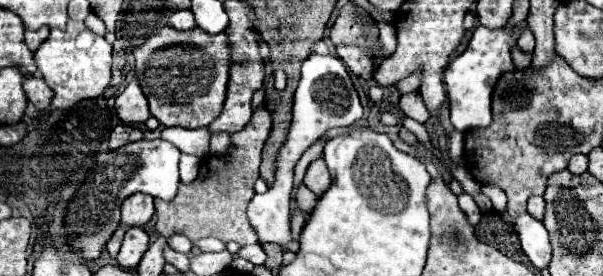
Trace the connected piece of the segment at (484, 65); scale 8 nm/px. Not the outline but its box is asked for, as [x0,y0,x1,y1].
[444,21,528,131]

